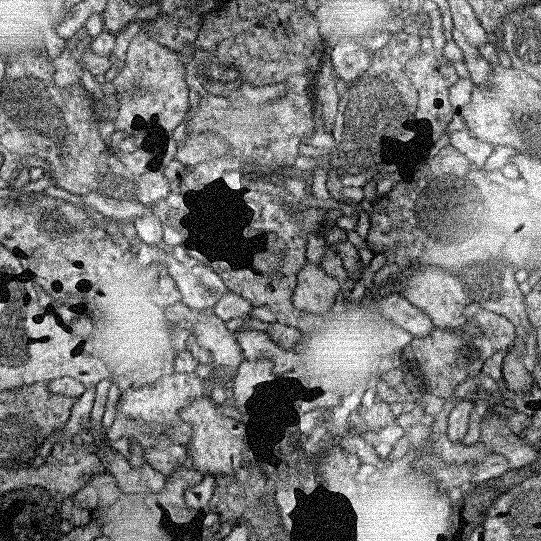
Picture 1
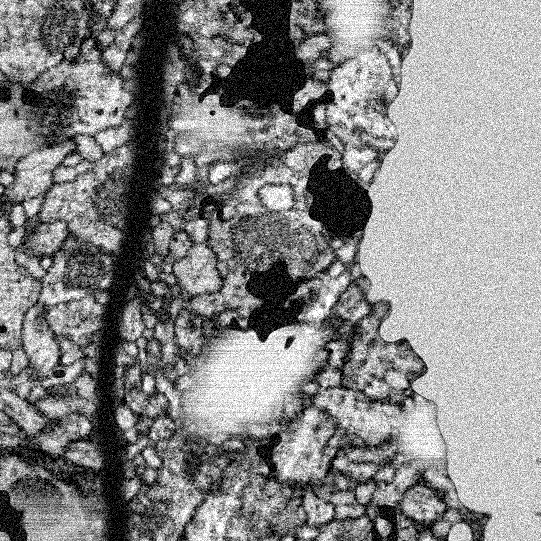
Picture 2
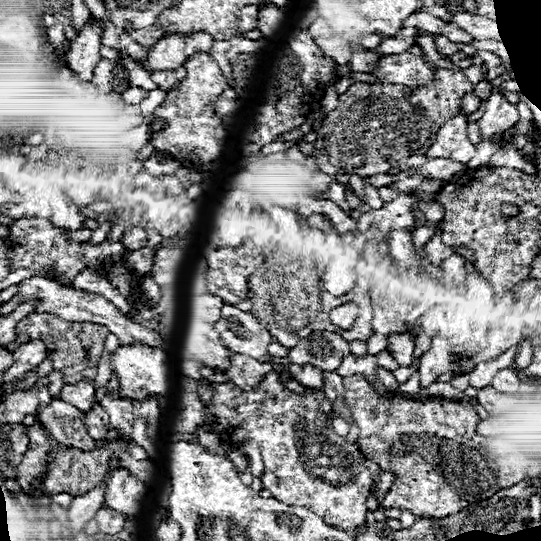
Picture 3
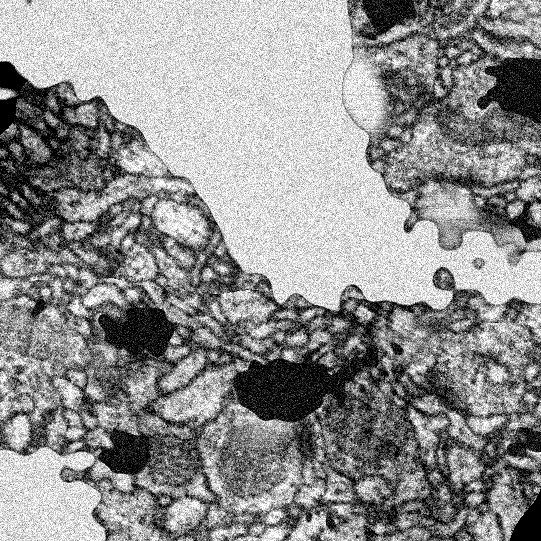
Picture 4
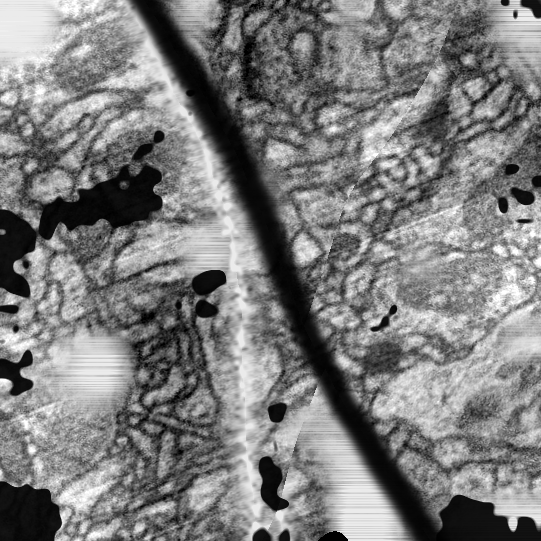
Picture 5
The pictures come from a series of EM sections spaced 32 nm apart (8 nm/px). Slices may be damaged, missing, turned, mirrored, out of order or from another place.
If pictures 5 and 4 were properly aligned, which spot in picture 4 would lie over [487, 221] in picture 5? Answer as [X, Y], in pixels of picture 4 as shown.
[454, 115]

